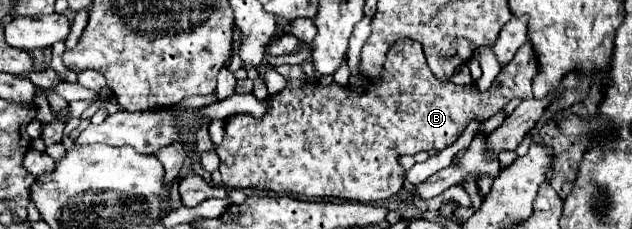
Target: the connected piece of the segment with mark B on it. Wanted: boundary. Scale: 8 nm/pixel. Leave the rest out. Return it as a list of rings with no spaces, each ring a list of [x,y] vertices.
[[[398,39],[386,55],[380,79],[372,81],[366,89],[350,89],[338,83],[324,87],[316,81],[310,81],[302,67],[294,65],[282,65],[276,69],[286,77],[286,87],[276,95],[268,95],[268,109],[264,117],[256,119],[248,113],[238,113],[226,119],[224,141],[218,147],[224,187],[254,187],[274,193],[304,195],[308,199],[332,197],[372,203],[390,199],[402,189],[404,169],[398,161],[400,155],[416,155],[420,151],[432,149],[442,151],[462,135],[472,119],[486,121],[488,117],[502,111],[510,99],[532,99],[532,77],[538,71],[538,63],[532,45],[524,43],[514,55],[512,63],[502,67],[492,87],[488,91],[478,91],[474,85],[460,87],[450,81],[436,79],[426,65],[422,45],[412,39]]]

